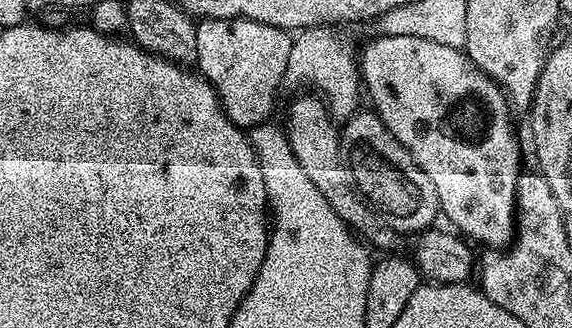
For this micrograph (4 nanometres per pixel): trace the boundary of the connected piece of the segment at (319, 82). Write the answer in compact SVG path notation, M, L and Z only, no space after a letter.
M328 26L306 27L294 38L284 82L293 87L306 83L309 86L306 88L316 89L323 96L329 112L338 120L344 121L358 110L357 98L360 95L362 98L363 87L359 82L359 67L355 62L354 52L352 55L345 48L344 41L333 31L336 30Z

